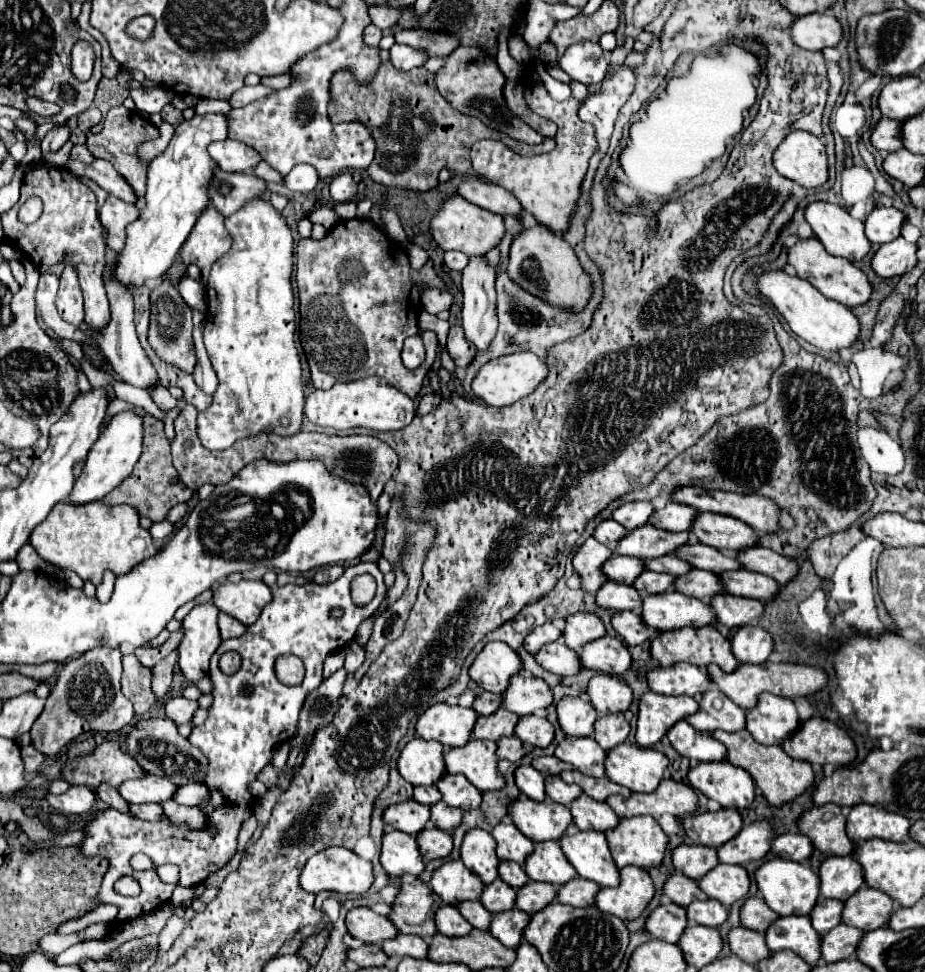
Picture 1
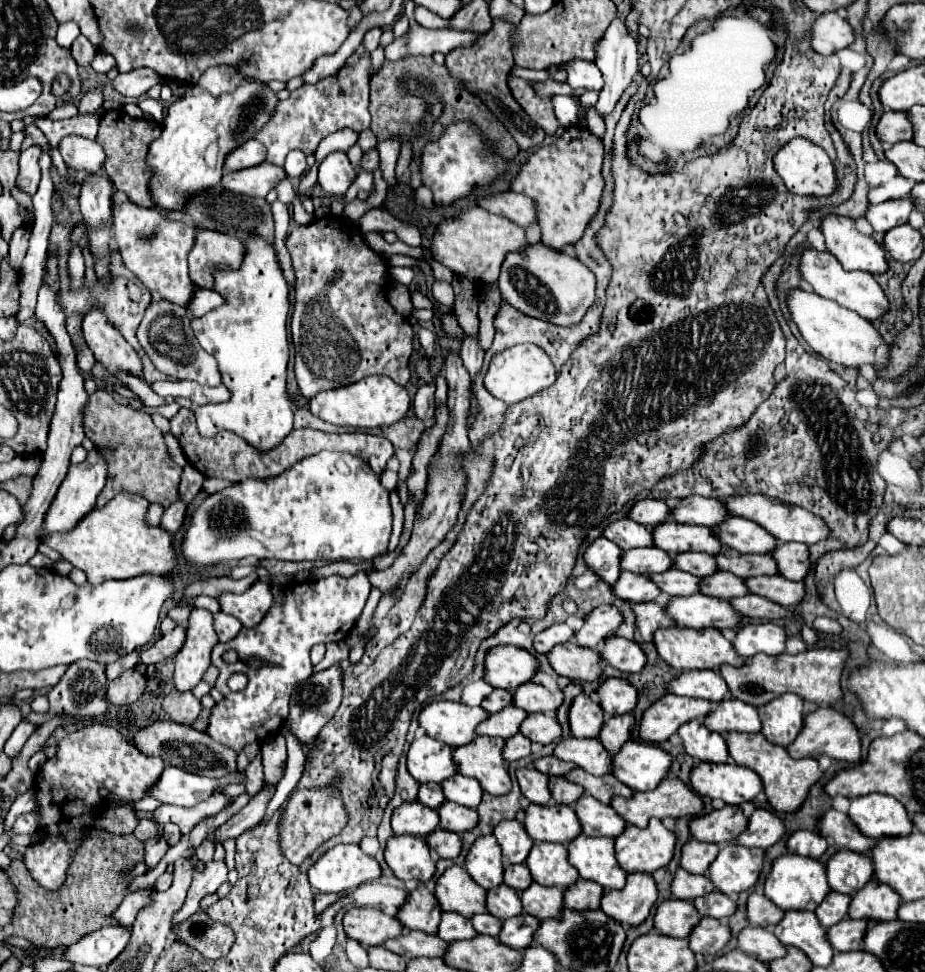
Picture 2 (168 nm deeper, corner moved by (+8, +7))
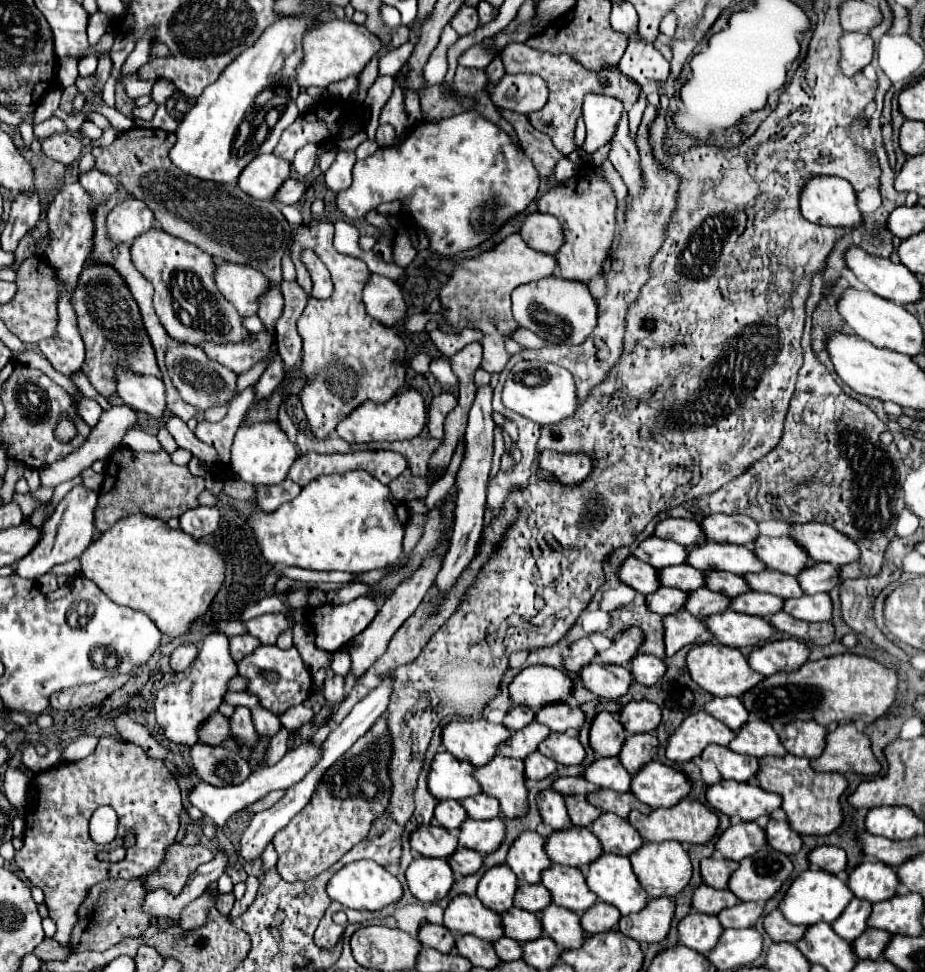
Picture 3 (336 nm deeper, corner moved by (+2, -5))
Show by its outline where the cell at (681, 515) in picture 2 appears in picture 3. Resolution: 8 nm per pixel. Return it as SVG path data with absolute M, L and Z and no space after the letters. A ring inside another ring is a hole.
M711 514L705 516L699 524L703 526L703 534L707 534L707 540L713 542L751 544L759 534L757 522L743 514Z

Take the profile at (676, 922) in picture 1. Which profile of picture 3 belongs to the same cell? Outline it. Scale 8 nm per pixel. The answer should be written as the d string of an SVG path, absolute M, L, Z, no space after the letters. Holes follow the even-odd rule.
M689 912L679 924L677 924L677 932L679 932L679 942L699 954L707 954L711 950L711 946L717 944L723 926L717 920L717 916L709 916L709 914L699 914L699 912Z

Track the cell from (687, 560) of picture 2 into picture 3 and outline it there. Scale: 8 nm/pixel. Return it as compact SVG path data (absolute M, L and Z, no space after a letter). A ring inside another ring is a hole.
M709 570L705 574L707 574L707 588L711 588L715 592L721 592L721 594L727 594L729 598L735 598L735 596L749 590L745 580L737 574L719 572L719 570Z

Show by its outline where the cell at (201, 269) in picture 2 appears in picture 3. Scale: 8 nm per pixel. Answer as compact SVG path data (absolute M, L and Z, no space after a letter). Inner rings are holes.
M217 262L215 284L241 316L253 316L257 312L257 298L269 286L259 270L233 262Z

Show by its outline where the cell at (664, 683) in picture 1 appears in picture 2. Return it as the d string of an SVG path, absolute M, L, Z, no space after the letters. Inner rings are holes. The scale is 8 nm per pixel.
M695 670L695 672L683 672L673 686L669 686L669 692L689 698L703 698L711 702L723 702L725 694L729 692L725 680L713 672L713 670Z

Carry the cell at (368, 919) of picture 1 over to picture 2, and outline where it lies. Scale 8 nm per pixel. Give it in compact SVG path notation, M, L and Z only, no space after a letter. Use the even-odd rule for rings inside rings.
M351 908L343 918L345 934L357 940L363 948L381 946L403 934L403 924L375 908Z

